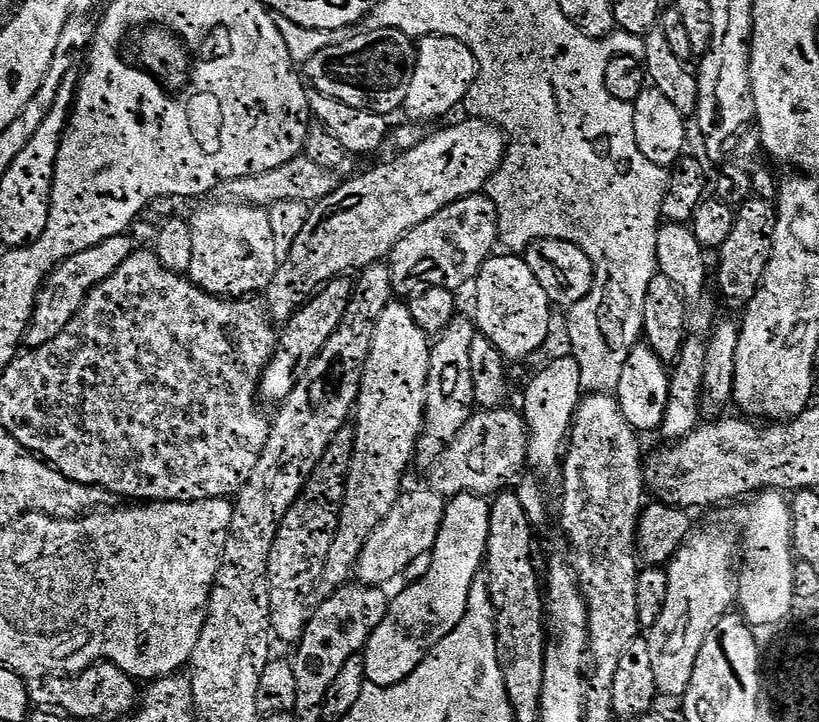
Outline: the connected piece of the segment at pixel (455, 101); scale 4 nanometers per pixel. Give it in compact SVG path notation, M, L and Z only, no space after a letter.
M421 36L416 44L416 65L406 90L403 115L417 125L425 126L431 120L459 109L480 74L474 54L462 42L445 36Z

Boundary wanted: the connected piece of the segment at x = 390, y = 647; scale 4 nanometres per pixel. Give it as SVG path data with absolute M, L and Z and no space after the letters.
M468 490L461 491L460 493L462 493L461 496L456 496L453 498L453 500L449 499L447 501L444 509L444 517L442 518L441 530L438 534L436 545L434 545L430 553L430 561L432 560L432 565L425 570L424 577L422 577L421 580L414 581L413 584L405 590L405 592L400 592L397 594L397 596L394 596L394 599L391 601L391 603L389 603L386 618L378 627L376 627L374 634L368 640L368 646L362 653L364 657L364 674L367 679L377 680L380 682L380 684L389 684L389 681L401 681L406 679L407 676L411 675L413 670L415 670L418 662L422 662L422 660L426 660L426 658L434 656L436 652L440 652L440 650L436 650L436 648L432 648L432 646L440 646L440 644L442 644L442 640L444 640L444 636L442 636L442 634L446 634L446 632L452 628L451 622L455 619L459 619L460 613L465 613L470 609L468 595L470 595L472 592L472 583L475 582L476 575L481 575L482 569L485 567L485 561L488 554L488 540L491 538L492 510L488 500L486 502L480 496L471 496L473 493Z

